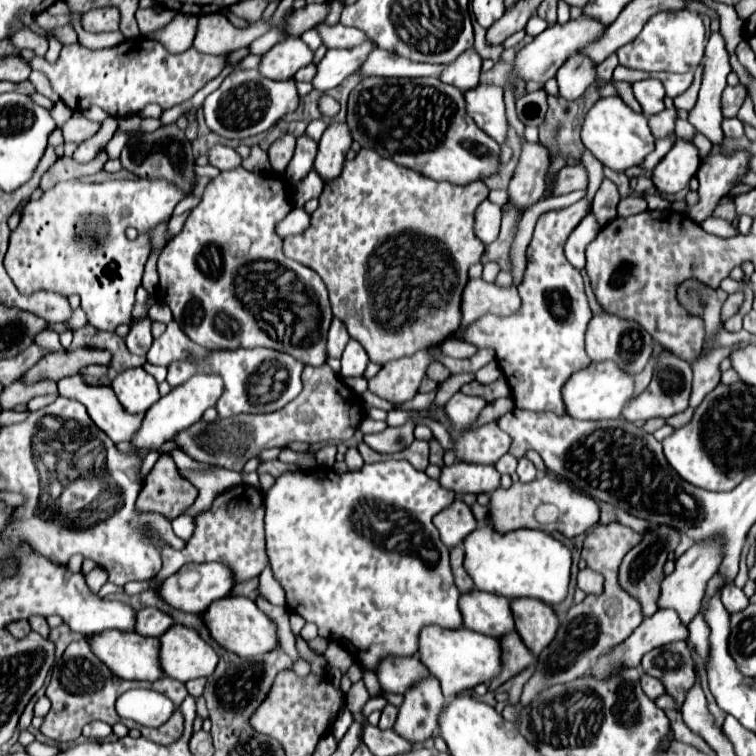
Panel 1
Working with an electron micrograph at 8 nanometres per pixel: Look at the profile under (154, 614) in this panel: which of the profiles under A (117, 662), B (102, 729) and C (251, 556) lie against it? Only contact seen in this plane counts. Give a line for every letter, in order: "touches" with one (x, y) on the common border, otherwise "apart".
A: touches (145, 634)
B: apart
C: apart

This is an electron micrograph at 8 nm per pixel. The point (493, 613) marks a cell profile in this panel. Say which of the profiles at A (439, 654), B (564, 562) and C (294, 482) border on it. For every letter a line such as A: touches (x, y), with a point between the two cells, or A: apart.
A: touches (481, 633)
B: touches (493, 593)
C: touches (460, 610)

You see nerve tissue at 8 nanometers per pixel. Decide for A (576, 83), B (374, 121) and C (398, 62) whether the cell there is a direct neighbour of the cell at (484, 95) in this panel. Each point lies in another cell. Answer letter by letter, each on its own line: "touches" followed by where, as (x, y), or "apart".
A: apart
B: touches (476, 123)
C: apart

